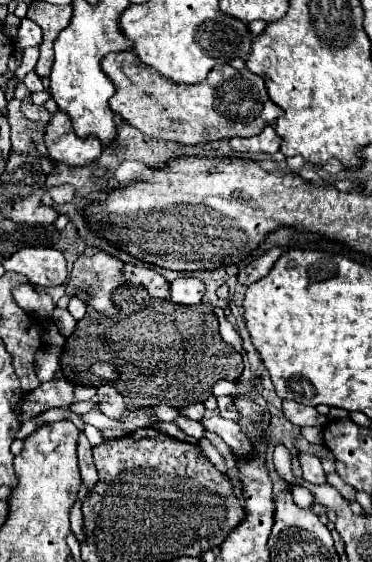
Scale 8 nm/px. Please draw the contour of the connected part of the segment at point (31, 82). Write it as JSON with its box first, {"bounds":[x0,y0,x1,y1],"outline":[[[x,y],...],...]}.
{"bounds":[24,71,44,93],"outline":[[[30,71],[30,73],[24,77],[24,85],[28,87],[28,91],[30,91],[30,93],[38,93],[38,91],[42,91],[42,89],[44,89],[42,79],[40,79],[34,71]]]}

